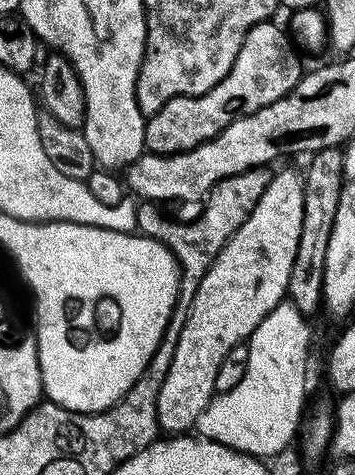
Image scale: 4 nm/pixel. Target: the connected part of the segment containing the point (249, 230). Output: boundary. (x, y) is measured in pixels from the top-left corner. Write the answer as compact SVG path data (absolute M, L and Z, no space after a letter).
M293 168L274 171L247 222L231 234L207 274L203 274L183 334L179 334L171 370L167 370L167 378L159 389L157 427L162 433L185 434L196 425L199 414L207 410L217 392L215 378L219 366L286 299L291 266L295 266L295 249L303 230L304 189L305 177L300 171Z

